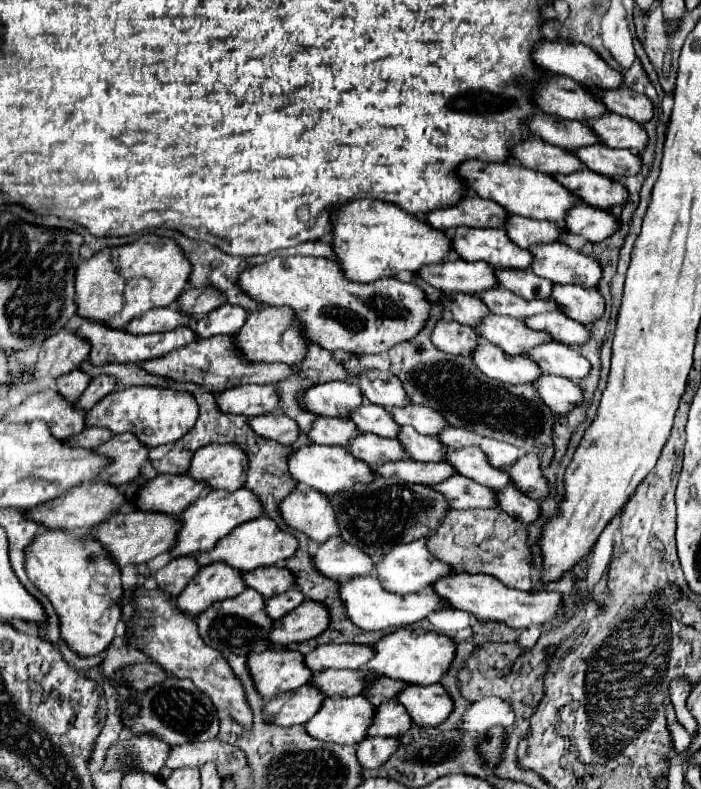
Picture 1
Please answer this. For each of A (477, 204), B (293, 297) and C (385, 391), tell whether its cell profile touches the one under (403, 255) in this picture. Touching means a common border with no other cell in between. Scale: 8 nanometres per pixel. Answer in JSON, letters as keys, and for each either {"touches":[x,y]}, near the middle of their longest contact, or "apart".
{"A":{"touches":[435,228]},"B":{"touches":[357,281]},"C":"apart"}

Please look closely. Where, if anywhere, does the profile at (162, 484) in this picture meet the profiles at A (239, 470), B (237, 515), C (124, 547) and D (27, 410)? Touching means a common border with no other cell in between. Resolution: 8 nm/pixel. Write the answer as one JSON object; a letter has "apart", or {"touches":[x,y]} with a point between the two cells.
{"A":{"touches":[197,479]},"B":{"touches":[193,503]},"C":{"touches":[156,512]},"D":"apart"}

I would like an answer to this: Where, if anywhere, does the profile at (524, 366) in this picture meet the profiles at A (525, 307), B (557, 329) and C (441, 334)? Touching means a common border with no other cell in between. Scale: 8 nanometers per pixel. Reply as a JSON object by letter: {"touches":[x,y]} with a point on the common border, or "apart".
{"A":"apart","B":"apart","C":{"touches":[475,347]}}

